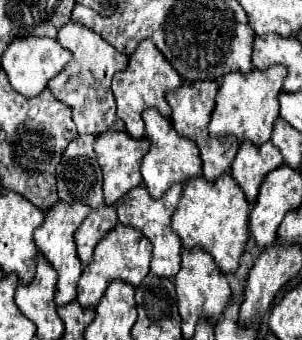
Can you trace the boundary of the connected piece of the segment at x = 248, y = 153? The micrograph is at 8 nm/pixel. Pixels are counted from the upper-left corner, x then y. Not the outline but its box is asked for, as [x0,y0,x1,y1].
[231,141,283,205]

